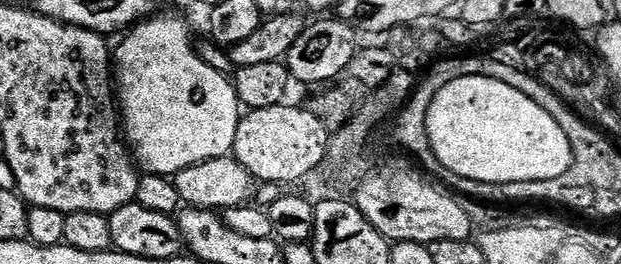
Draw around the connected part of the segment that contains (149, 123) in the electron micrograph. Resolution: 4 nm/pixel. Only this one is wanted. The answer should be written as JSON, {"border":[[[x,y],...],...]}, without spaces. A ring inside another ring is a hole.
{"border":[[[151,16],[135,24],[113,50],[116,62],[116,100],[120,106],[120,121],[132,156],[146,173],[177,175],[182,170],[208,159],[229,157],[234,152],[236,131],[240,120],[240,102],[231,78],[212,71],[198,57],[195,42],[190,42],[190,29],[178,17]]]}

